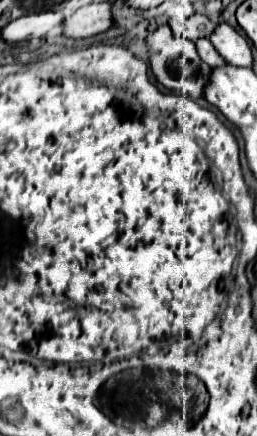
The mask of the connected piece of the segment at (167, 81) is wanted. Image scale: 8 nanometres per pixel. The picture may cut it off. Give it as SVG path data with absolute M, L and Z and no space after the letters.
M159 26L151 36L149 36L149 64L153 74L157 76L157 82L161 82L165 88L185 92L191 98L203 98L205 88L209 84L213 68L207 66L199 54L193 42L179 38L173 34L169 26Z

